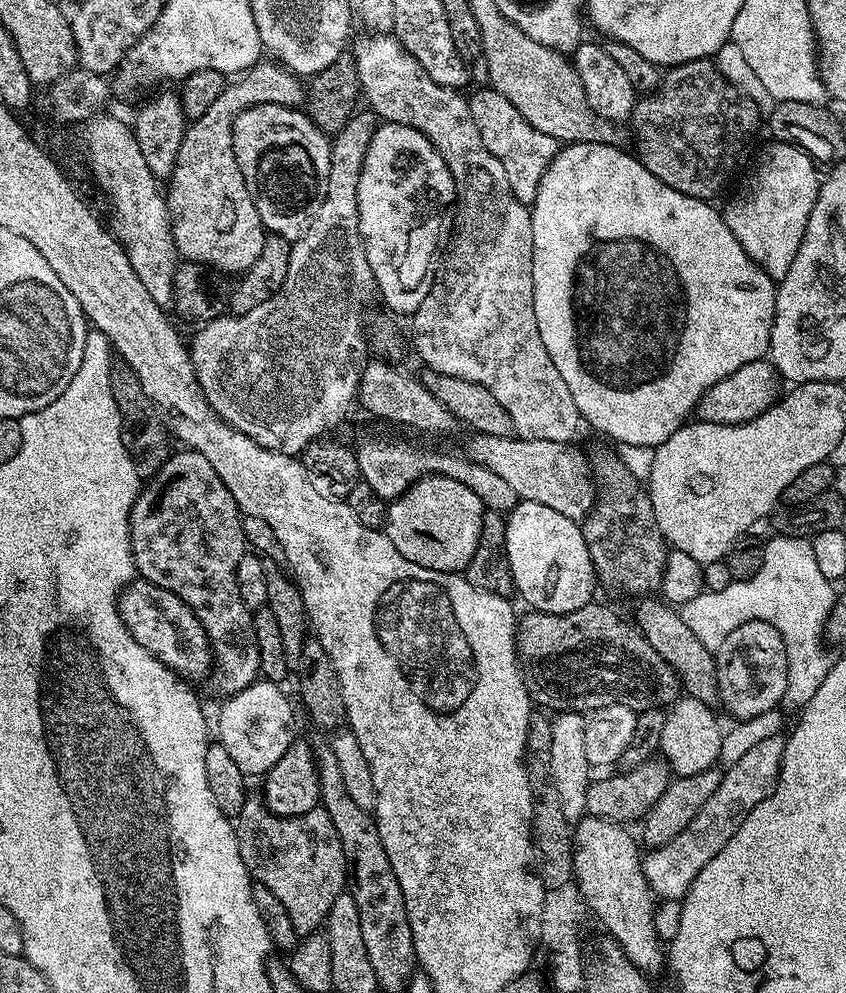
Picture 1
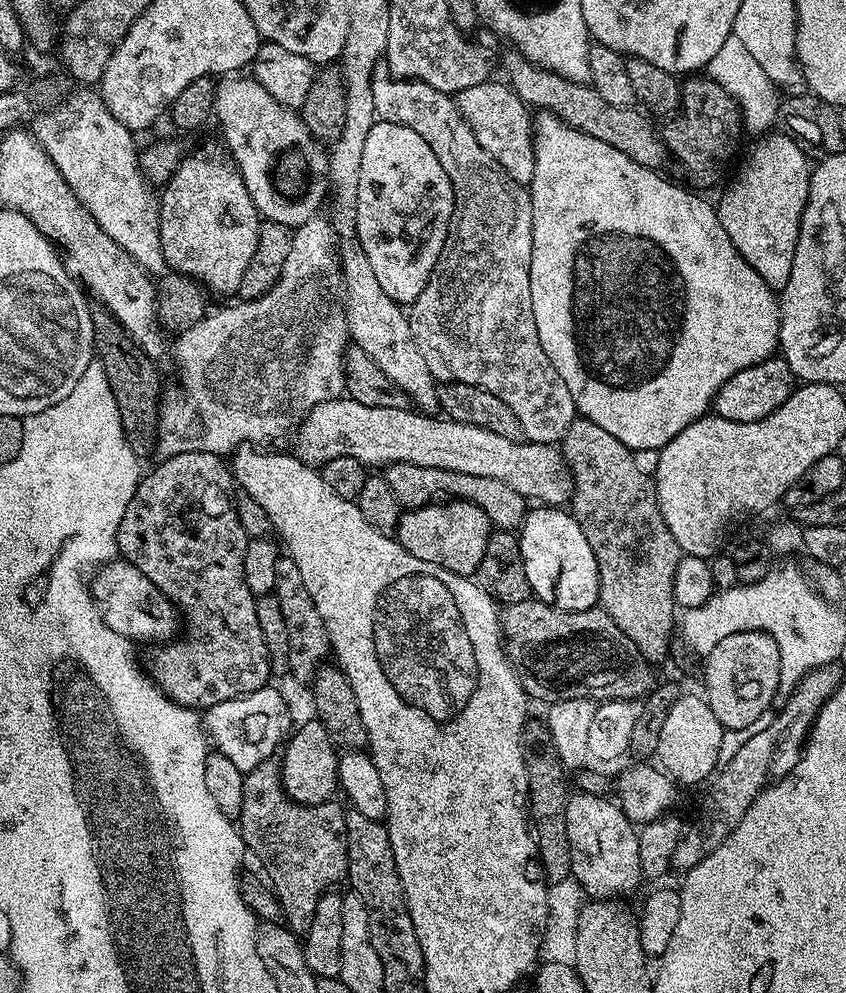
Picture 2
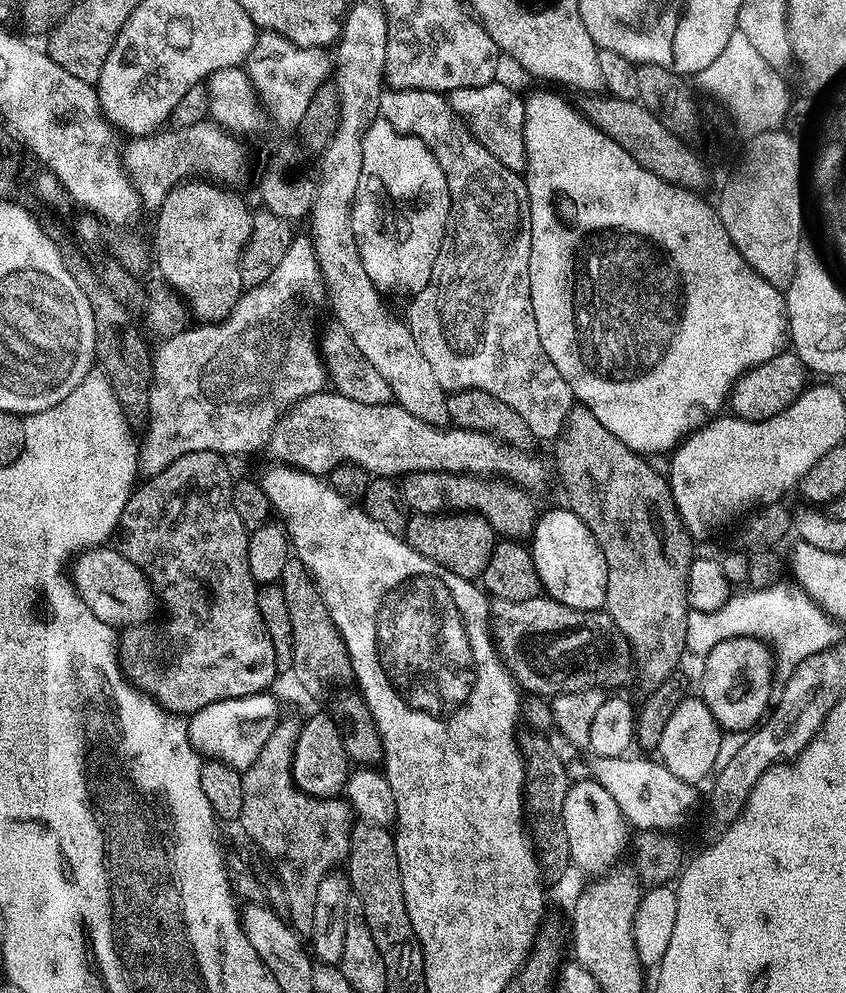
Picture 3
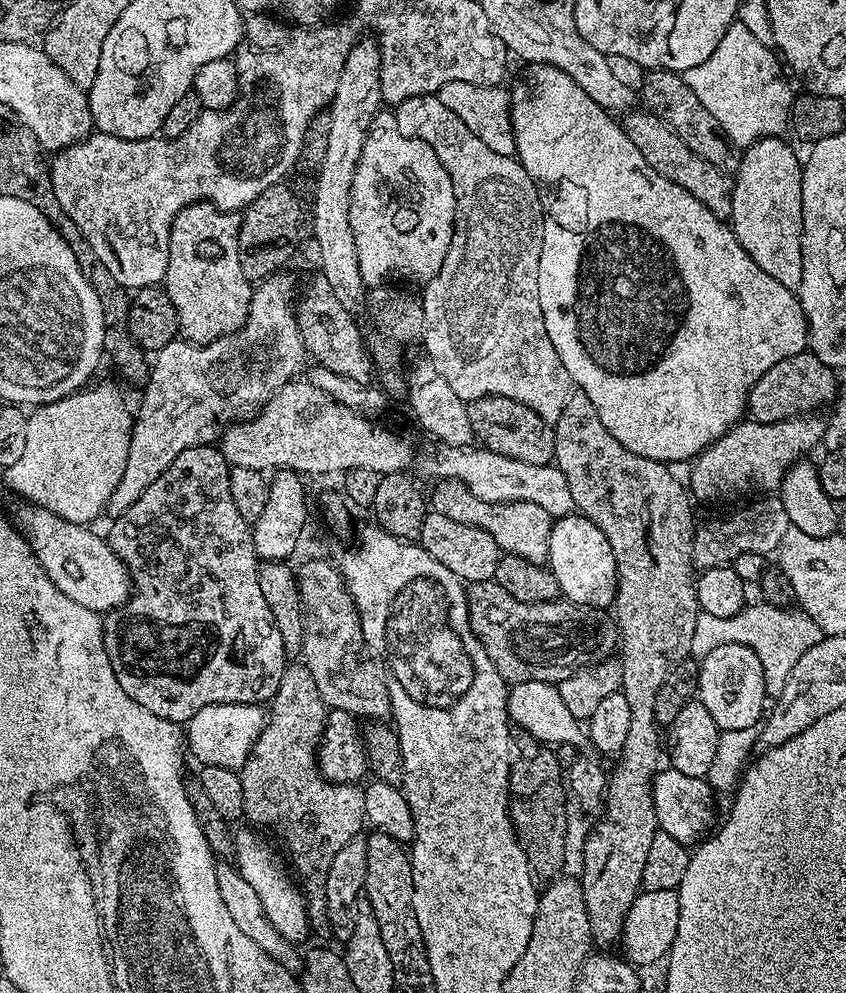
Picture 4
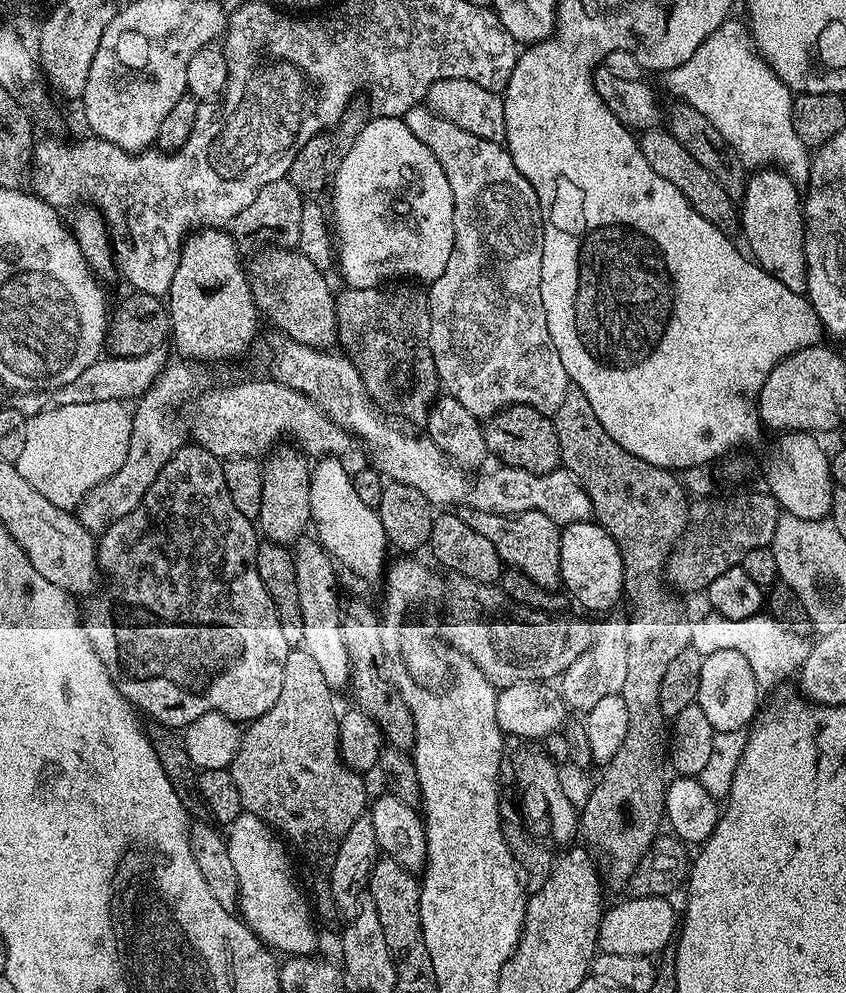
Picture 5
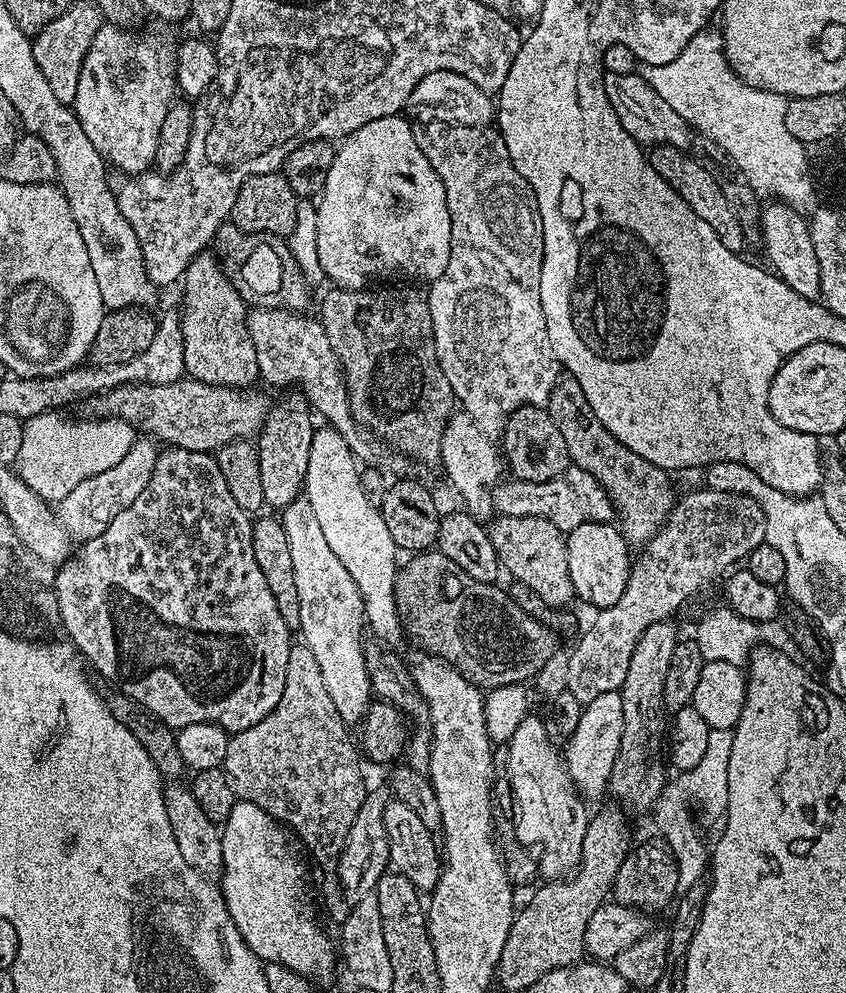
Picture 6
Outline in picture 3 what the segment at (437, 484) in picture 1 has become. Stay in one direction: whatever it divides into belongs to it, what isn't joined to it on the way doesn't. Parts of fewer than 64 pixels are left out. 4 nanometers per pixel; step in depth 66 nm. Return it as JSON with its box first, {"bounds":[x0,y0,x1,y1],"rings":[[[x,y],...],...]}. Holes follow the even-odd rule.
{"bounds":[406,514,498,581],"rings":[[[416,514],[408,521],[406,543],[414,550],[418,550],[418,554],[430,558],[430,562],[438,562],[438,566],[462,578],[475,581],[483,577],[486,562],[490,562],[490,554],[498,543],[498,537],[492,527],[480,516],[471,514],[421,516]]]}

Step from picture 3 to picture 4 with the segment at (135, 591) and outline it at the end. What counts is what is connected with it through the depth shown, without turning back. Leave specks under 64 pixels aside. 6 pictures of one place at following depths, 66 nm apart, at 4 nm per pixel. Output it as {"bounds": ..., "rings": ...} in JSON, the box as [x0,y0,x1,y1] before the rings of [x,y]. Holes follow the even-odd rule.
{"bounds":[14,502,132,614],"rings":[[[20,502],[14,512],[16,531],[22,533],[31,546],[36,561],[46,570],[50,582],[66,598],[74,598],[78,606],[97,614],[121,608],[132,595],[132,578],[128,567],[120,561],[118,554],[108,545],[107,539],[91,527],[74,524],[55,516],[50,510],[31,502]]]}

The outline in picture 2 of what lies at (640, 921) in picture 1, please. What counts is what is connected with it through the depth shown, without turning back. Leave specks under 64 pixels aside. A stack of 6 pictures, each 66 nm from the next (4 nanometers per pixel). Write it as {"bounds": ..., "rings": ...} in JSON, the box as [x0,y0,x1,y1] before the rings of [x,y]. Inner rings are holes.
{"bounds":[566,791,642,898],"rings":[[[579,791],[569,795],[566,834],[570,838],[572,876],[589,897],[604,898],[607,892],[632,892],[642,881],[638,858],[638,832],[615,799]]]}

